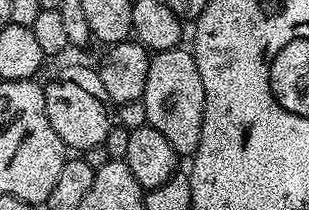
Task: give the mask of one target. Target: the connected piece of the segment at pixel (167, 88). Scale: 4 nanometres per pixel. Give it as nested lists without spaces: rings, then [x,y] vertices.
[[[187,47],[158,52],[149,59],[143,102],[148,125],[159,130],[166,142],[174,146],[177,157],[195,156],[202,138],[206,90],[202,86],[202,74],[198,74],[196,60]]]

